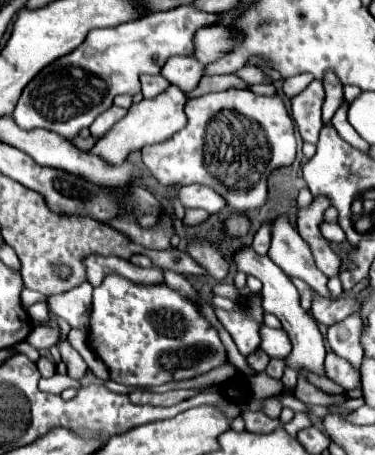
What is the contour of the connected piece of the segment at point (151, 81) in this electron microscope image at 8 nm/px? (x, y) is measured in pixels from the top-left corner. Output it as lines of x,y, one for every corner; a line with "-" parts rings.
143,75
141,77
141,87
143,87
143,97
151,99
163,93
169,87
169,81
161,75

